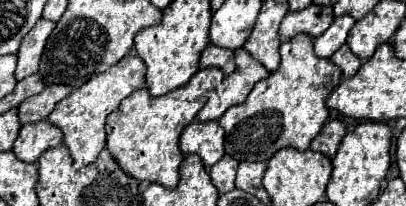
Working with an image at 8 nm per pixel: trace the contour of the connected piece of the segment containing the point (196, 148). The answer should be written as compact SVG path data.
M190 122L178 142L182 154L198 154L206 168L214 166L224 156L224 130L218 122Z

